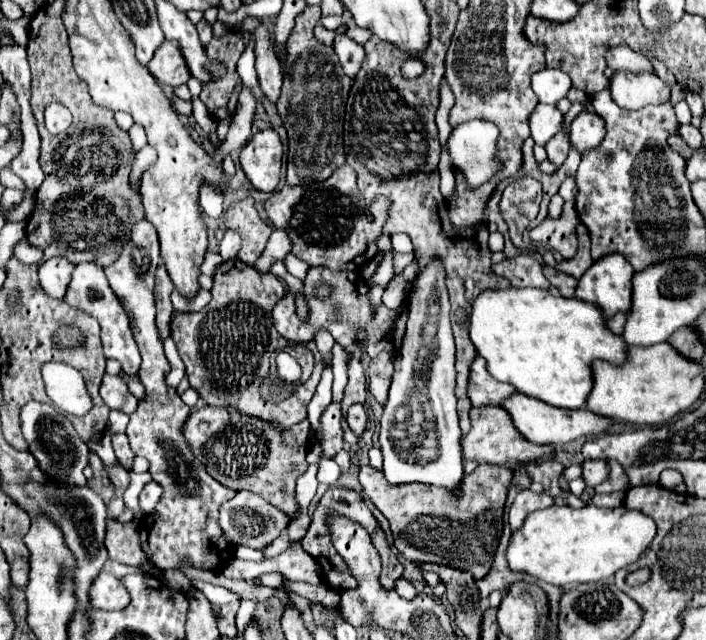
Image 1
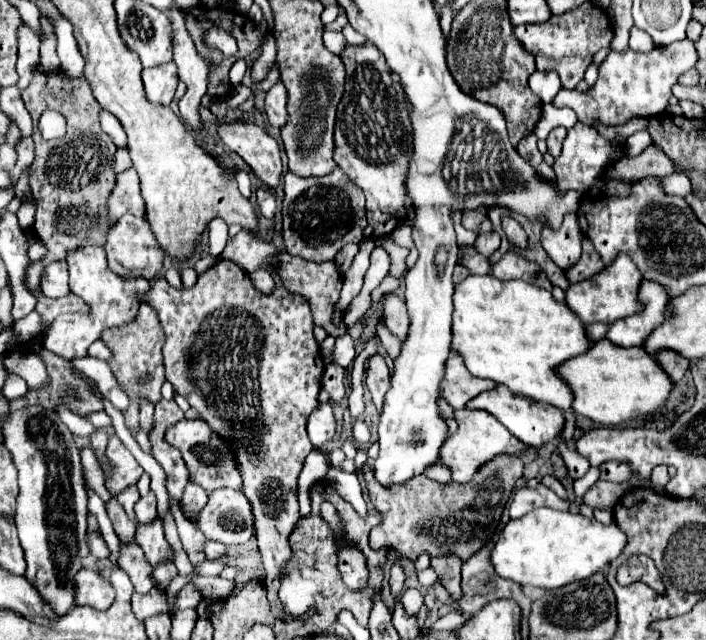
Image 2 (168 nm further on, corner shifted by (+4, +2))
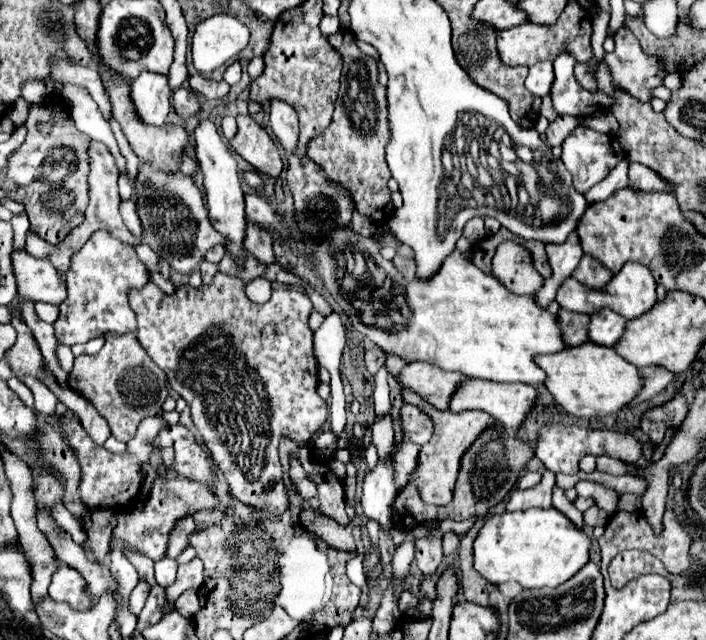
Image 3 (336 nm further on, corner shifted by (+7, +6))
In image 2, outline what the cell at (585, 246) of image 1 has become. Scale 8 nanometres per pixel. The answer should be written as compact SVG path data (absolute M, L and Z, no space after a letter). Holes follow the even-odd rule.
M582 240L582 256L578 260L578 264L566 268L566 278L570 282L580 282L580 280L586 280L590 276L594 276L596 272L602 270L602 260L598 256L598 252L594 250L594 246L590 244L590 240Z

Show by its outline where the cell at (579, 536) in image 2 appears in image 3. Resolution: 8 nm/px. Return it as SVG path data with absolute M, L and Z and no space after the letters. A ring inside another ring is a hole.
M555 508L495 514L485 520L473 542L475 570L487 582L501 584L513 580L523 588L557 588L587 564L589 550L591 542L587 534L577 530L573 522Z

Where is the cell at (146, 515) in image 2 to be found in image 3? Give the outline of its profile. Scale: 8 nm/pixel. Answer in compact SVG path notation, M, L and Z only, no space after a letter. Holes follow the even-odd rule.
M157 476L151 486L151 500L145 502L143 510L127 510L119 514L119 522L113 528L111 536L111 550L117 548L135 548L137 552L147 554L151 560L161 560L167 550L169 532L173 530L175 522L187 514L197 510L207 510L217 506L217 496L201 482L193 482L187 478L161 478Z

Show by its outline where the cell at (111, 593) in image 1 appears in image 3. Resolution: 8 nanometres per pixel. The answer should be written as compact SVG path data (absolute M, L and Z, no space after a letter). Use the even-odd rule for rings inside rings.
M61 566L55 576L51 578L51 584L49 584L49 596L55 600L55 602L67 602L71 604L71 608L75 610L89 610L91 606L91 600L85 596L83 588L85 588L85 580L83 576L69 568L69 566Z

